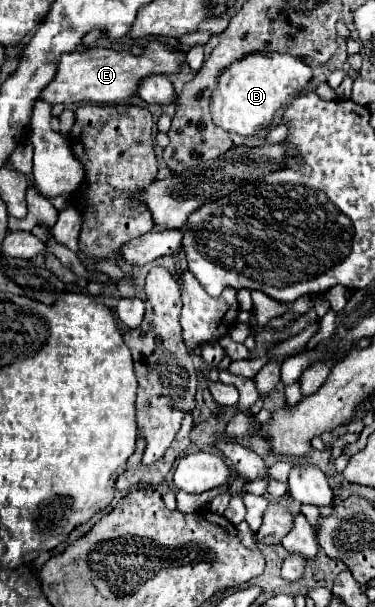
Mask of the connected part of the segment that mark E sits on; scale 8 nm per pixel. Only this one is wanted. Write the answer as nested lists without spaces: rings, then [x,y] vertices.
[[[148,42],[140,56],[130,52],[118,52],[110,48],[90,48],[90,50],[76,50],[72,54],[62,54],[60,66],[56,70],[54,80],[42,90],[44,100],[50,104],[70,104],[70,102],[96,102],[96,104],[110,104],[110,102],[126,102],[138,90],[138,84],[148,78],[150,74],[180,74],[182,66],[186,64],[186,54],[178,48],[172,48],[164,42]]]

